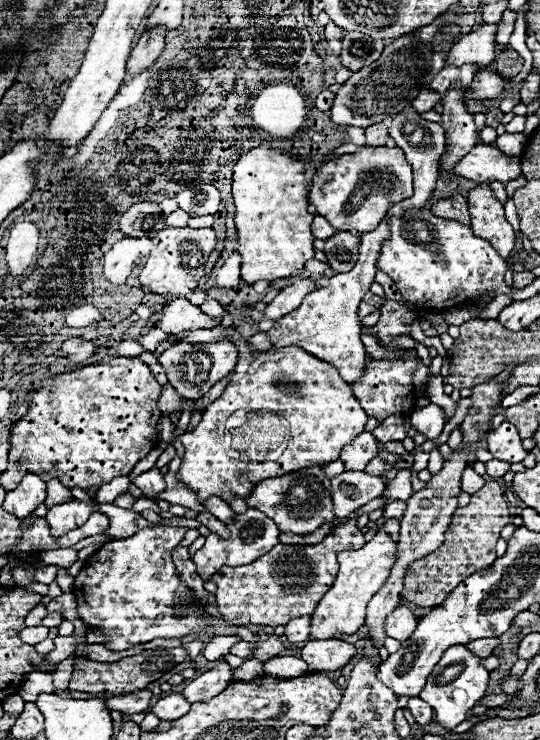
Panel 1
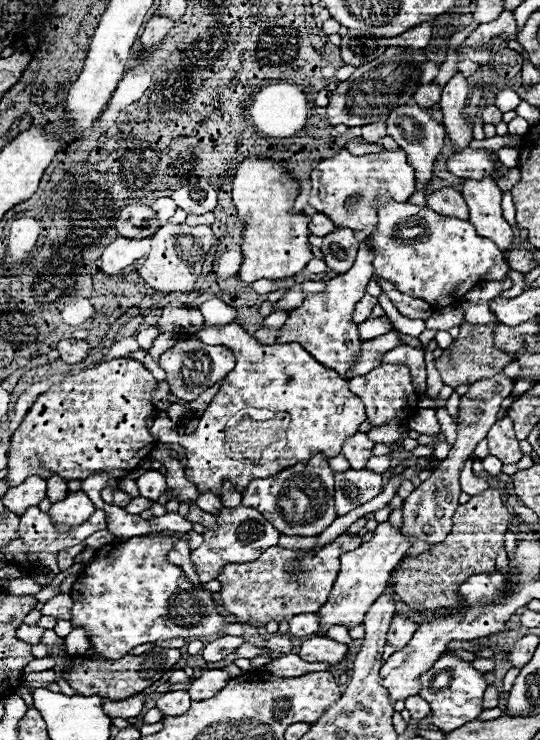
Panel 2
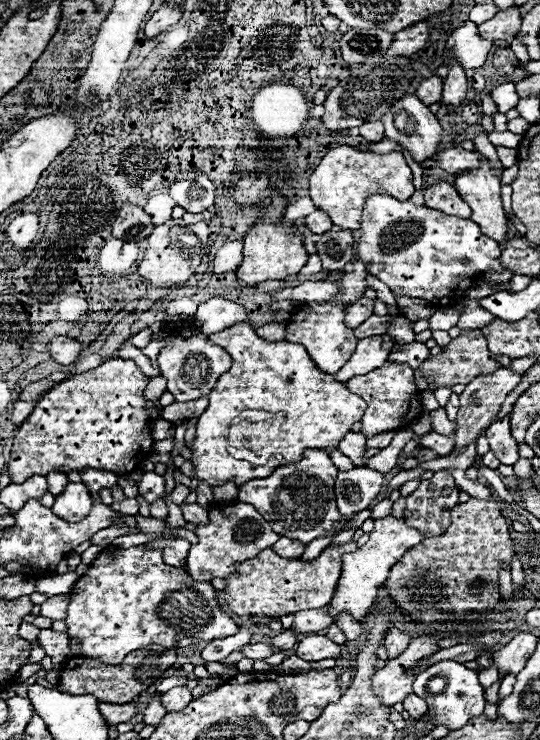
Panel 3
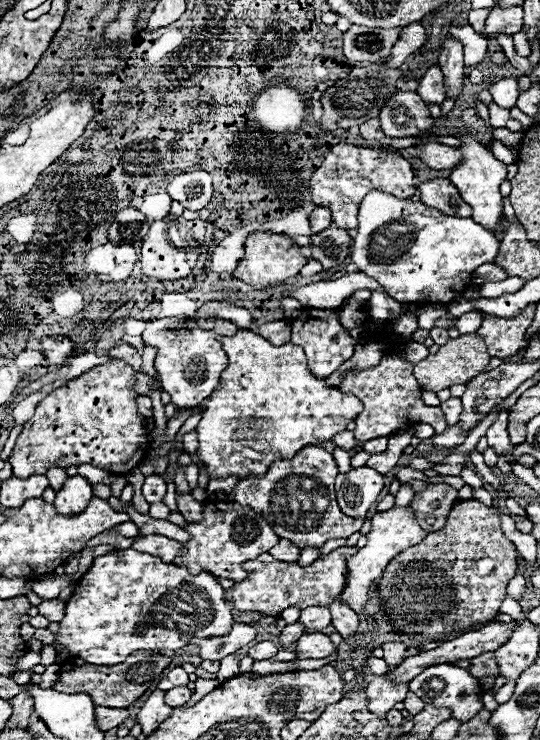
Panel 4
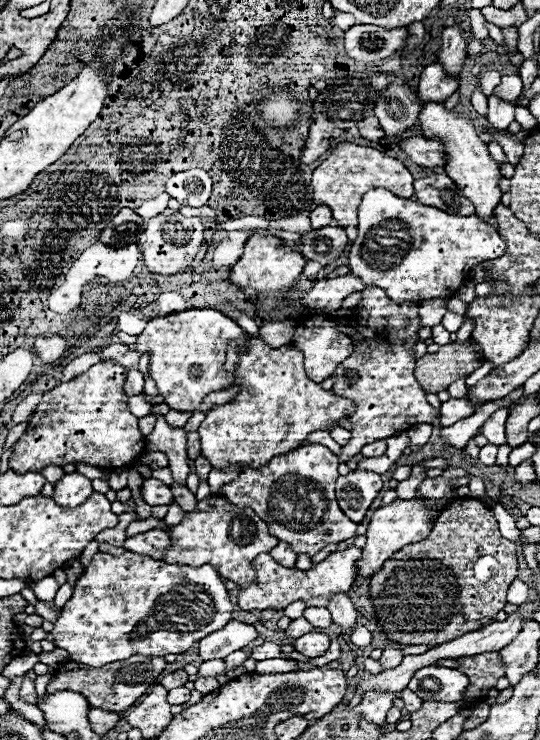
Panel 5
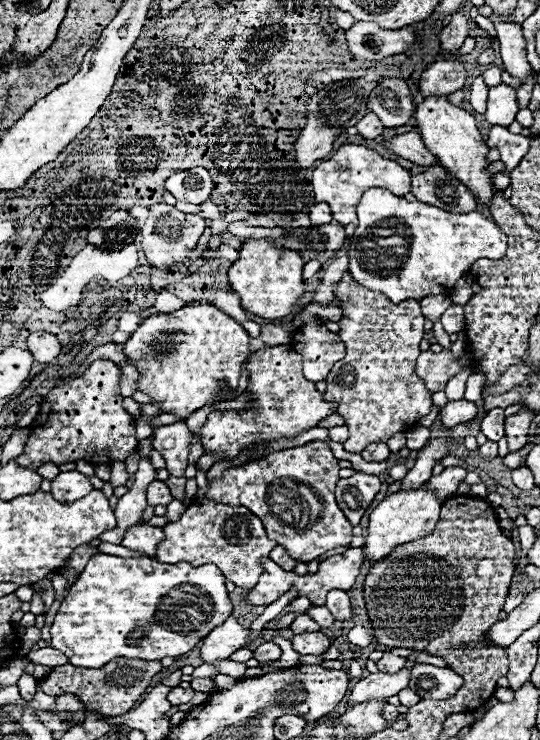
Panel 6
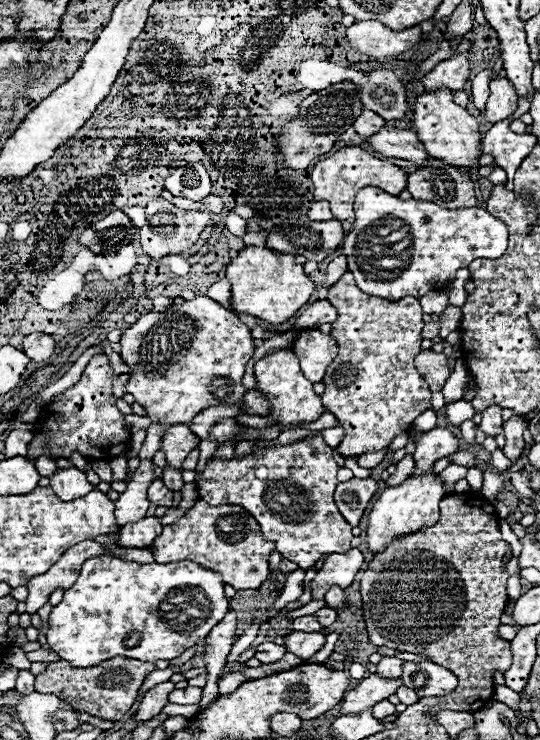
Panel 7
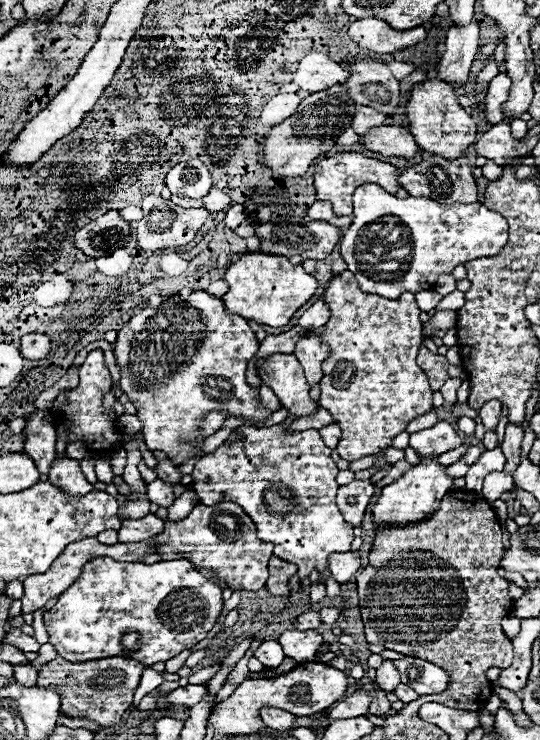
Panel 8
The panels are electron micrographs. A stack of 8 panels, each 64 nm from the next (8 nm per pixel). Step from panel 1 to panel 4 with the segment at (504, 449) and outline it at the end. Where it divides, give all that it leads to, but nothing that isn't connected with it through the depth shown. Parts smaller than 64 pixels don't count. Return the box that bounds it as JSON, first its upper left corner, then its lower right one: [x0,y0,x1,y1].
[486,410,514,462]

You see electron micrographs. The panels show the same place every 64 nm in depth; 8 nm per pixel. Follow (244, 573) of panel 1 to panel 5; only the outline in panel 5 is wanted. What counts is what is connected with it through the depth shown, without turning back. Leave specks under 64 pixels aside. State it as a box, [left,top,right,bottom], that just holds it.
[238,546,362,610]

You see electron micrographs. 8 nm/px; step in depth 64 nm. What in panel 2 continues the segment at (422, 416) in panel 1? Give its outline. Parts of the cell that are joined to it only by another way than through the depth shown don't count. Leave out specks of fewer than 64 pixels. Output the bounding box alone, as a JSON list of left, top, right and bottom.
[410,408,440,434]

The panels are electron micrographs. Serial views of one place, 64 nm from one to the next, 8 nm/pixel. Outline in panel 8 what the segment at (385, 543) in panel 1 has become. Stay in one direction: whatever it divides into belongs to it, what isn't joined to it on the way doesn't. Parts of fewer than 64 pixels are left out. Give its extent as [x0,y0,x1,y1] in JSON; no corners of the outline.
[372,458,452,524]

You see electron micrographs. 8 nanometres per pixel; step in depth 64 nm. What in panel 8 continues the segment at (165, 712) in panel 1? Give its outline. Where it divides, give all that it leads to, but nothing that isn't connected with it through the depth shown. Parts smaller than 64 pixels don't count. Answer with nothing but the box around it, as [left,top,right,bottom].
[168,684,206,706]

